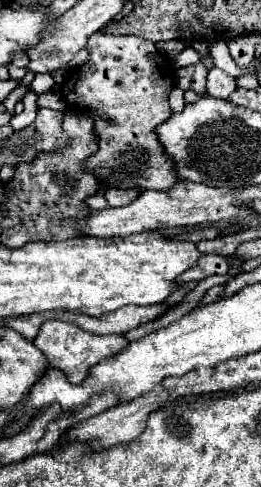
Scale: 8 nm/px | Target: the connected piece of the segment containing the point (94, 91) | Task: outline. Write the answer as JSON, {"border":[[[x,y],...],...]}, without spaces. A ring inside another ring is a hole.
{"border":[[[100,31],[88,39],[86,51],[90,53],[88,61],[82,67],[78,67],[76,73],[62,87],[62,95],[72,107],[90,111],[94,115],[96,129],[100,133],[100,143],[98,143],[100,147],[92,157],[84,161],[84,167],[98,177],[102,187],[122,187],[122,189],[140,189],[140,191],[146,191],[146,189],[166,191],[174,187],[178,181],[176,171],[172,169],[168,155],[162,151],[162,145],[158,143],[158,137],[154,131],[156,125],[164,123],[172,115],[168,107],[168,95],[176,85],[174,83],[176,71],[172,67],[172,61],[166,55],[162,55],[154,43],[142,37],[132,37],[132,35],[114,37]],[[98,113],[110,115],[114,123],[106,123],[104,119],[98,117]]]}

